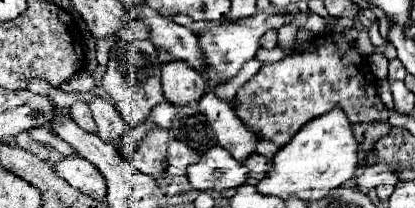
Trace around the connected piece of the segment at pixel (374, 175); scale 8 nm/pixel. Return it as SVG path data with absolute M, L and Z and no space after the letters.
M386 164L368 166L364 170L364 174L356 178L356 186L360 190L370 190L370 188L378 188L382 184L394 184L394 182L398 182L394 176L394 168L386 166Z

